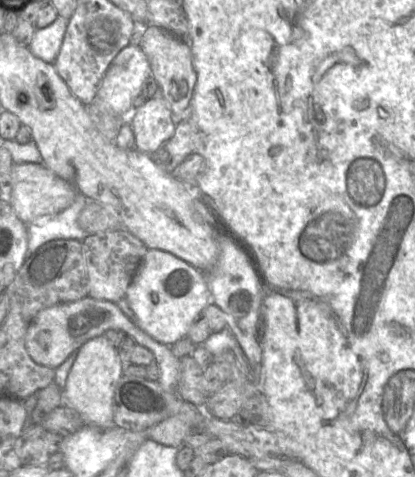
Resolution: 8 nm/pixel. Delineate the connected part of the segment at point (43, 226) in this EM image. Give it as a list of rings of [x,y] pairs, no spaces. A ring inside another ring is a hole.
[[[77,192],[74,202],[65,210],[26,224],[28,255],[44,243],[55,239],[70,239],[82,242],[88,234],[80,228],[78,218],[87,200],[84,195]]]

